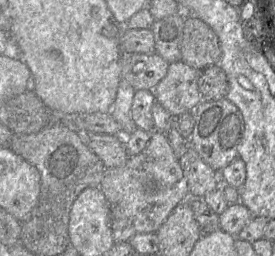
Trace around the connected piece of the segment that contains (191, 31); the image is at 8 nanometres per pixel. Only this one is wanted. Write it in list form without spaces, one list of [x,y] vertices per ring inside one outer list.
[[[187,16],[180,44],[181,61],[197,70],[218,65],[221,48],[211,27],[195,16]]]

